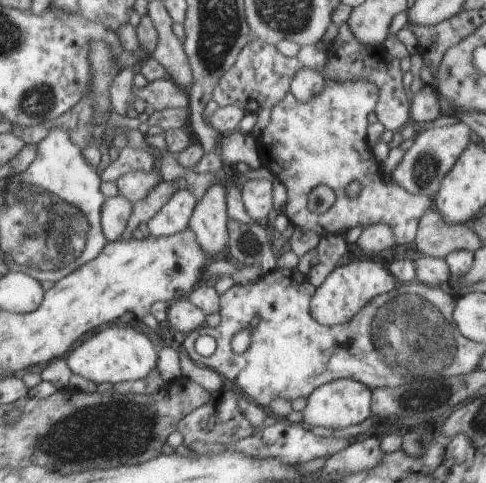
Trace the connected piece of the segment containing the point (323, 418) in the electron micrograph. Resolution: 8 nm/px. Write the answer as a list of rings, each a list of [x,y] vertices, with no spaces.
[[[338,379],[322,385],[307,398],[307,406],[303,410],[303,423],[312,428],[324,426],[324,428],[348,428],[362,424],[370,416],[370,390],[365,383],[354,379]]]

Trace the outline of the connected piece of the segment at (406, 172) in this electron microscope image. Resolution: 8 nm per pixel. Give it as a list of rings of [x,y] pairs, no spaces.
[[[461,120],[457,124],[434,127],[417,135],[412,147],[405,152],[402,161],[393,170],[391,177],[413,195],[424,195],[434,200],[442,188],[445,174],[460,160],[458,156],[468,148],[470,129]]]

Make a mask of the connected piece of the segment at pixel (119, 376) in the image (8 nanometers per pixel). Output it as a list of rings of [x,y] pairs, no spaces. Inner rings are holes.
[[[118,324],[96,331],[86,342],[75,346],[66,358],[73,374],[83,376],[96,384],[108,382],[113,385],[143,379],[154,370],[156,360],[156,350],[146,334],[140,334],[134,328],[118,328]]]

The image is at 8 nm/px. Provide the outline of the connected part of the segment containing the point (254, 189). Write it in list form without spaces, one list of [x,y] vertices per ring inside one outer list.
[[[250,179],[241,191],[246,212],[255,220],[266,220],[272,212],[272,184],[270,180]]]

